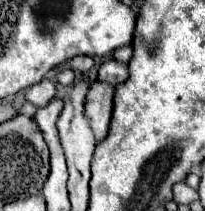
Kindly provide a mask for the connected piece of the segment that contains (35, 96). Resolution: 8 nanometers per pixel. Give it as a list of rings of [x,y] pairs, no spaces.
[[[42,80],[42,82],[28,88],[26,100],[32,102],[34,106],[46,106],[46,102],[50,102],[50,98],[54,98],[54,94],[56,94],[54,82],[52,80]]]

